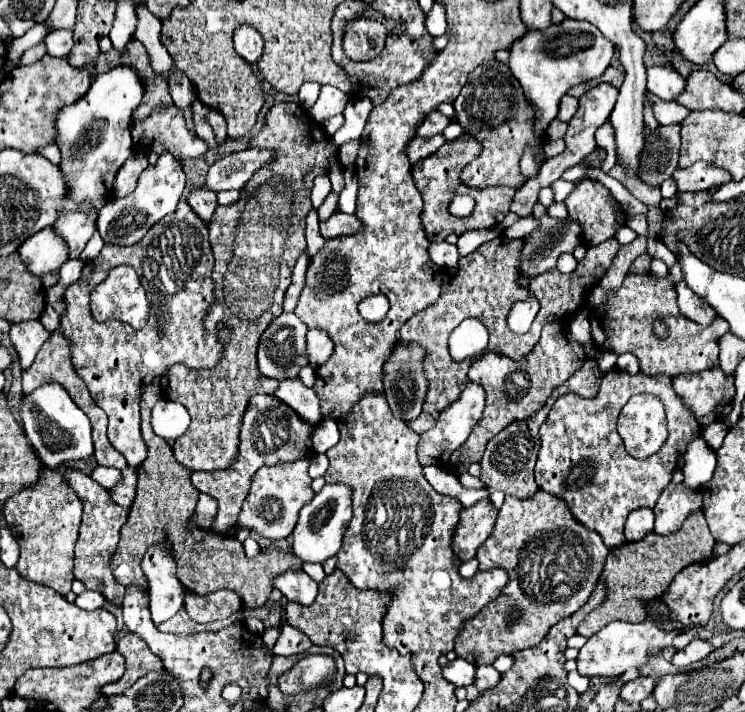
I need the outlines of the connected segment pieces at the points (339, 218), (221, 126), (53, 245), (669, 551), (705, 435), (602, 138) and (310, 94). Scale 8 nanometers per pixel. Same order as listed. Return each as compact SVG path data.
M335 212L329 220L321 222L321 232L323 232L325 240L355 234L361 228L363 228L363 222L359 218L355 218L355 214L343 214L343 212Z
M211 110L207 118L209 118L209 124L211 124L213 132L215 132L217 142L219 142L219 144L225 144L225 142L227 142L227 122L225 122L223 114L217 112L217 110Z
M47 226L19 246L19 256L27 270L41 280L47 274L61 270L67 262L67 250L65 238L59 236L53 226Z
M695 510L683 522L683 526L671 536L659 536L659 534L651 532L639 542L627 542L619 548L609 550L607 562L605 562L605 572L603 572L603 578L607 580L607 590L609 590L607 604L603 604L603 608L597 608L591 616L587 616L587 620L583 624L579 624L579 634L589 638L613 620L625 620L625 622L633 622L633 624L643 622L647 618L643 604L651 598L659 598L661 592L667 590L671 580L685 566L701 560L701 556L711 556L713 546L715 546L715 540L707 528L705 516L701 510Z
M715 422L715 424L703 426L701 438L703 438L713 450L717 450L717 448L723 444L723 438L725 438L727 432L729 432L729 428L727 428L725 422Z
M609 120L603 124L603 128L597 128L595 138L597 138L597 146L607 150L607 160L605 162L609 166L615 166L615 140L613 140L613 128L611 128Z
M305 82L301 86L301 90L299 90L299 102L301 102L301 106L305 110L309 110L313 106L313 102L319 96L319 90L321 90L321 84L317 84L317 82Z

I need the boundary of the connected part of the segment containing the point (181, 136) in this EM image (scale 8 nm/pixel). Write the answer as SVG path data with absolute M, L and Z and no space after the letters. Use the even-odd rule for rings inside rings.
M177 106L157 110L145 122L133 122L131 134L133 134L133 150L143 154L149 152L161 154L169 150L175 154L177 160L183 160L203 156L209 150L205 140L197 138L195 134L189 134L189 130L185 128L185 120L183 128L179 130Z

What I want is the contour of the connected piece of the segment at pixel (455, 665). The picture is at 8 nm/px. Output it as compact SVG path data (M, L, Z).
M457 658L455 662L451 662L443 668L445 680L449 680L455 686L463 686L463 688L467 688L475 682L475 672L477 672L477 668L463 658Z

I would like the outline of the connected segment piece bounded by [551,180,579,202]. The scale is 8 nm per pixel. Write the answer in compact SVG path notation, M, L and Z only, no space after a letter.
M559 180L555 186L551 186L551 188L555 188L555 200L565 202L565 198L577 188L577 184L579 182L563 182L563 180Z

